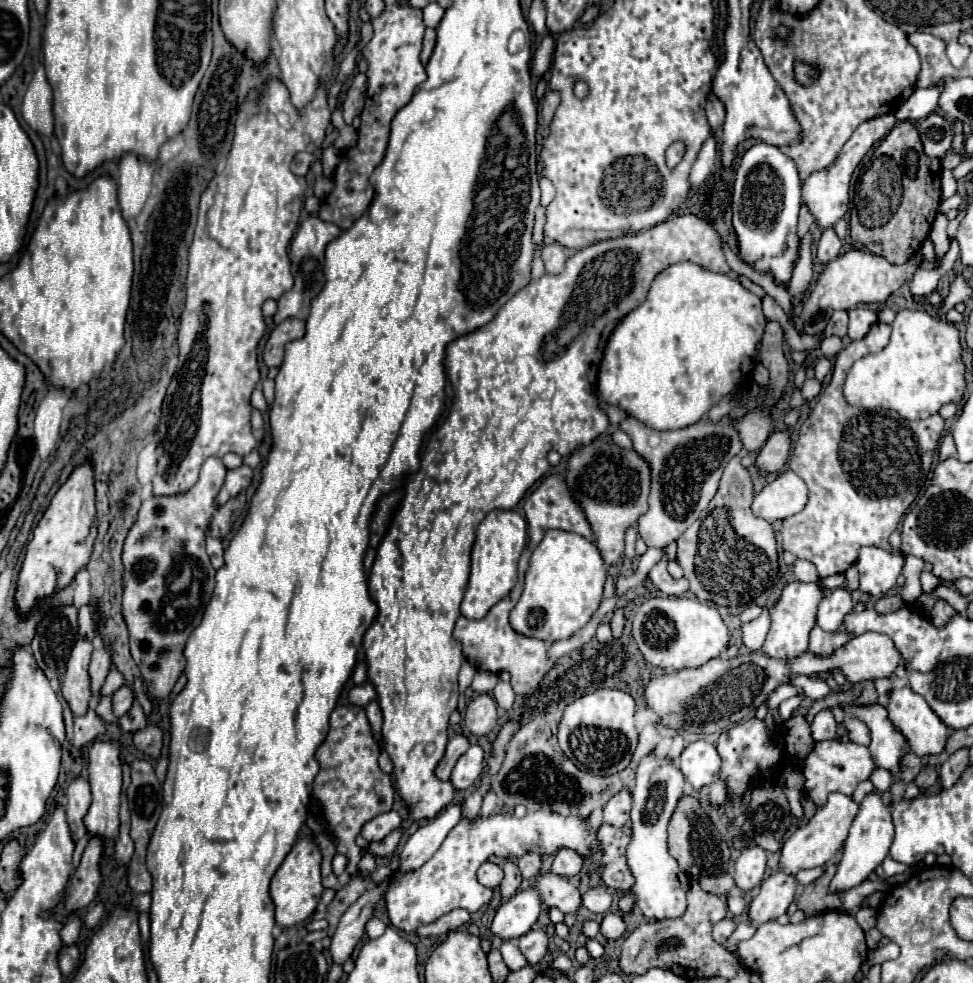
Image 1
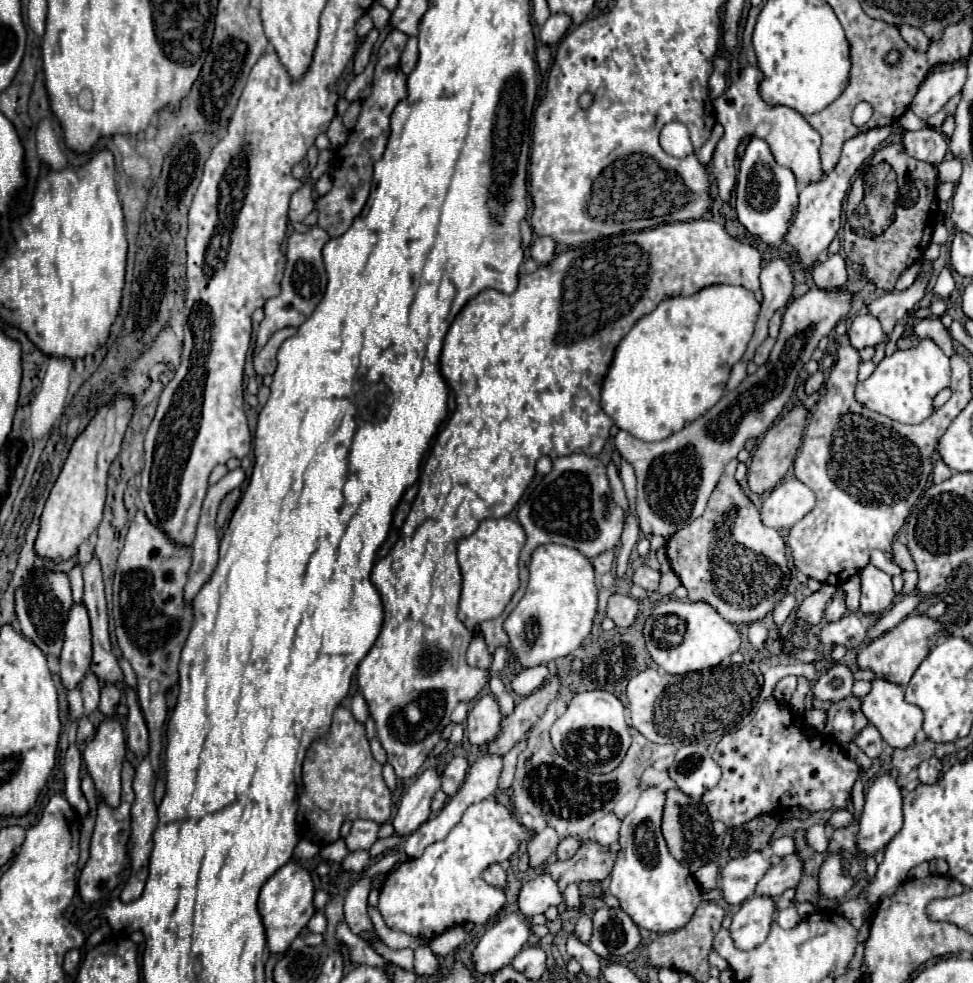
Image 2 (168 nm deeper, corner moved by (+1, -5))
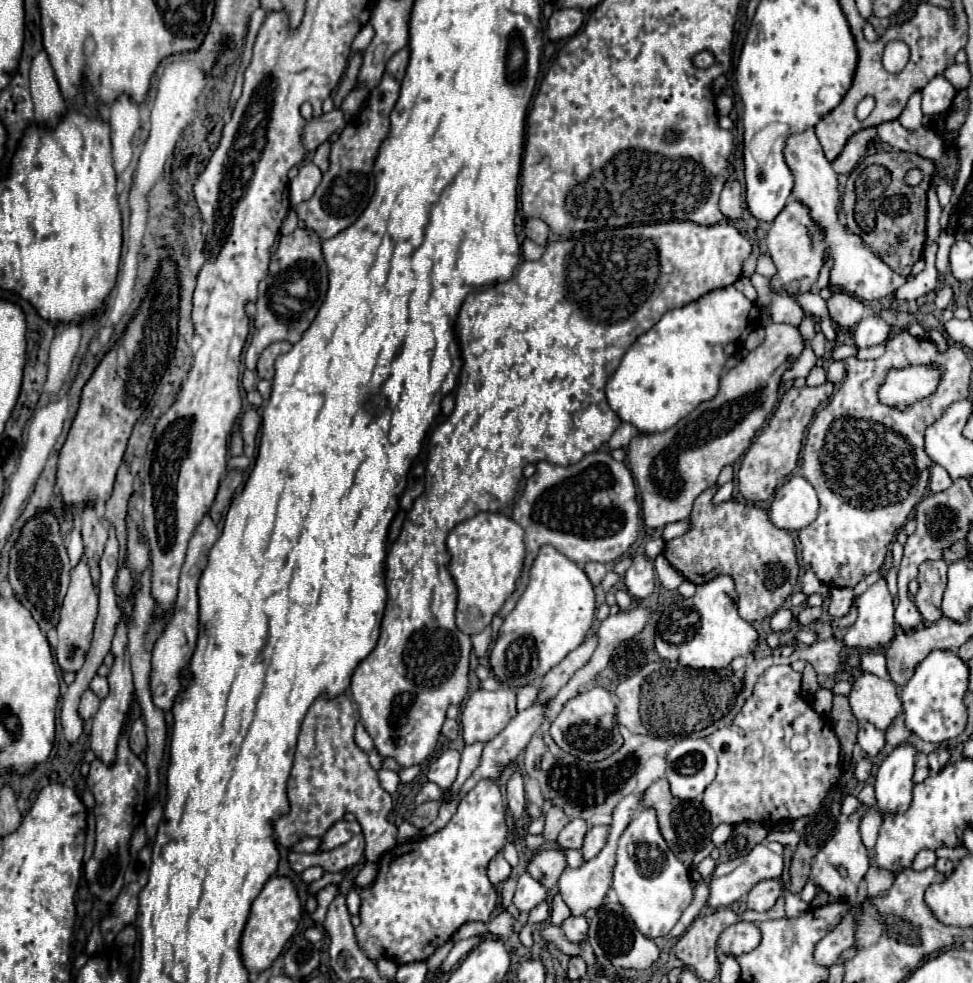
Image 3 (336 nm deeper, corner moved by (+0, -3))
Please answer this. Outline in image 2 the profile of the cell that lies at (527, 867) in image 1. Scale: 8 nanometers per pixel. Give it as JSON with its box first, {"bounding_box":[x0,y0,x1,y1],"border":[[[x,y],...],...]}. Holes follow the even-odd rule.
{"bounding_box":[528,825,560,867],"border":[[[546,825],[542,831],[538,831],[538,835],[528,845],[530,867],[542,867],[548,861],[548,857],[554,853],[554,849],[558,847],[558,843],[560,843],[560,837],[554,831],[554,827]]]}

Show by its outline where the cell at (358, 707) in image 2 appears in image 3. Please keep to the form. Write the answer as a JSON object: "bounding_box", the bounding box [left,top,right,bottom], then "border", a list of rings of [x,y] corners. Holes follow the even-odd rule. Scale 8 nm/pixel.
{"bounding_box":[355,721,373,753],"border":[[[361,721],[357,723],[357,731],[355,731],[355,743],[357,743],[357,745],[363,749],[363,751],[367,751],[367,753],[373,749],[373,739],[369,737],[369,733],[365,731],[365,727],[363,727],[363,723],[361,723]]]}

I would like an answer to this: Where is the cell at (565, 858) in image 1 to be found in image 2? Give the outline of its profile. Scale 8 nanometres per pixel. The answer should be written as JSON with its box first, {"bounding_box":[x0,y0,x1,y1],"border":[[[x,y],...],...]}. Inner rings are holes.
{"bounding_box":[558,837,582,859],"border":[[[564,837],[558,845],[558,859],[564,859],[564,857],[572,857],[572,853],[576,853],[576,849],[582,845],[582,841],[578,837]]]}

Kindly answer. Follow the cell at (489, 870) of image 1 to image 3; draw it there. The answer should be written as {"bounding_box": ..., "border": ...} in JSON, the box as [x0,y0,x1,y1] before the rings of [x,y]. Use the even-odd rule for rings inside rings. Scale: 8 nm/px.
{"bounding_box":[489,853,511,885],"border":[[[503,853],[495,855],[495,857],[491,859],[491,863],[489,863],[489,881],[491,881],[493,885],[499,885],[499,883],[505,883],[505,881],[509,879],[509,875],[511,875],[511,867],[509,867],[509,863],[503,859]]]}

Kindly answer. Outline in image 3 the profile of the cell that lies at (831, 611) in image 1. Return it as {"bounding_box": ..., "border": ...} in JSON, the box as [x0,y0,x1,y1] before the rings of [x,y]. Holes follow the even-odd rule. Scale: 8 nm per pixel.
{"bounding_box":[827,587,855,619],"border":[[[833,587],[831,597],[829,597],[829,607],[827,607],[829,615],[833,619],[839,619],[839,617],[847,615],[849,607],[853,605],[853,599],[855,599],[853,589],[849,589],[849,587]]]}

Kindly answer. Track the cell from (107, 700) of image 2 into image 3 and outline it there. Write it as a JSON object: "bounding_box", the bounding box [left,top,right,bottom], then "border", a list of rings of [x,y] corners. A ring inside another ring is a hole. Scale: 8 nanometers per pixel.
{"bounding_box":[89,675,109,699],"border":[[[95,675],[89,687],[99,695],[99,699],[105,699],[105,695],[109,695],[109,683],[107,683],[107,679],[105,679],[105,677]]]}

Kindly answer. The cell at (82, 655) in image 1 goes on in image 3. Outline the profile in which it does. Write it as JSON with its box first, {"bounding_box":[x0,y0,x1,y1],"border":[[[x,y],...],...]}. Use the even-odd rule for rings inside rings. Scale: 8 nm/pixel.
{"bounding_box":[57,561,97,673],"border":[[[81,561],[73,571],[71,571],[71,585],[65,595],[63,607],[61,607],[61,619],[57,625],[57,635],[59,635],[59,645],[57,645],[57,663],[63,671],[73,671],[77,673],[83,667],[85,653],[91,645],[93,637],[93,625],[97,619],[97,591],[89,575],[89,567],[85,561]]]}

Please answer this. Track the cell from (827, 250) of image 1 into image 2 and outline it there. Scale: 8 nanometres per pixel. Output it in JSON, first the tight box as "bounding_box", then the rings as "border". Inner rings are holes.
{"bounding_box":[812,255,848,291],"border":[[[840,255],[834,257],[824,257],[820,263],[816,263],[816,269],[812,271],[814,283],[818,289],[824,291],[838,291],[846,287],[848,273],[846,273],[846,263]]]}

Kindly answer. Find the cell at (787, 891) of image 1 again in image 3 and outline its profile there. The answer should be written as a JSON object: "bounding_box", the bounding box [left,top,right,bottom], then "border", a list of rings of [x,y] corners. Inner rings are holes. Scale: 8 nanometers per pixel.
{"bounding_box":[717,921,761,955],"border":[[[737,921],[721,933],[717,947],[723,955],[741,955],[753,951],[759,943],[761,931],[757,929],[757,925],[749,921]]]}

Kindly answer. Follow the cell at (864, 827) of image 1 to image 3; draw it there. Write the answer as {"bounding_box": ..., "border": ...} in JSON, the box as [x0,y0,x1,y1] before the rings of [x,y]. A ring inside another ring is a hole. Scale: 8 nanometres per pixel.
{"bounding_box":[875,745,915,817],"border":[[[899,745],[881,763],[875,777],[875,797],[881,817],[905,813],[911,803],[915,769],[915,749],[911,745]]]}

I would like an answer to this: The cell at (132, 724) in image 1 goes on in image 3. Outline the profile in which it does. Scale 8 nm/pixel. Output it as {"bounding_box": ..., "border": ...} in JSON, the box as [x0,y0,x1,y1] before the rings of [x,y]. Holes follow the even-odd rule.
{"bounding_box":[79,507,107,587],"border":[[[83,507],[83,511],[79,513],[79,519],[81,519],[81,537],[85,545],[85,561],[89,563],[91,577],[97,587],[97,579],[101,577],[99,559],[107,541],[107,525],[95,517],[93,507]]]}

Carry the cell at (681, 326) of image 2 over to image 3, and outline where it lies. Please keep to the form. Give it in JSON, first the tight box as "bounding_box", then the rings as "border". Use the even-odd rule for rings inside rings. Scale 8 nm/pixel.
{"bounding_box":[605,285,761,433],"border":[[[733,285],[709,291],[701,299],[667,311],[647,333],[637,337],[637,341],[623,355],[619,369],[611,375],[605,395],[611,409],[625,423],[631,423],[639,433],[663,433],[675,427],[685,415],[689,415],[697,405],[713,399],[719,391],[719,379],[723,375],[725,363],[731,351],[737,351],[749,333],[755,329],[761,311]]]}

